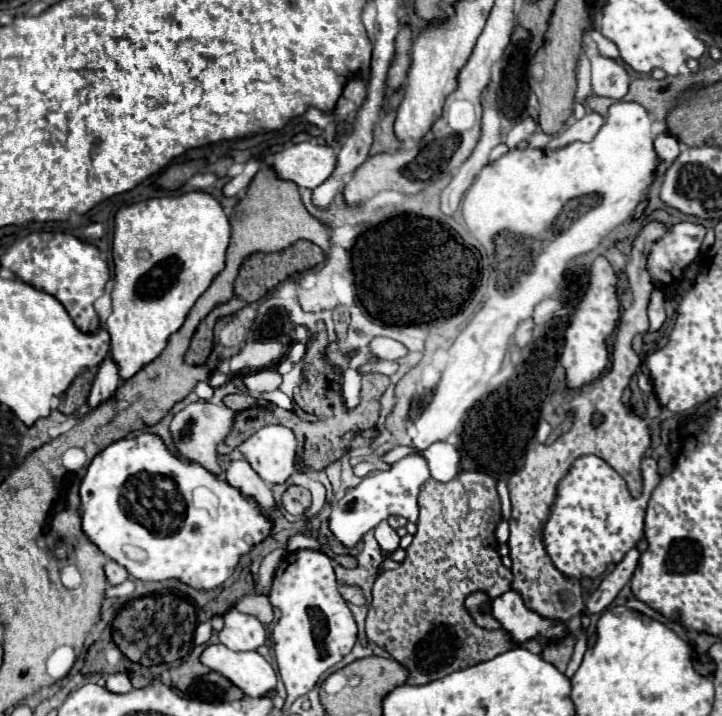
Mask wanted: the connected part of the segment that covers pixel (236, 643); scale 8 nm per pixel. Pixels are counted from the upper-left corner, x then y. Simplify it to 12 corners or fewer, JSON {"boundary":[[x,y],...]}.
{"boundary":[[230,608],[218,638],[230,650],[256,650],[266,628],[256,616]]}

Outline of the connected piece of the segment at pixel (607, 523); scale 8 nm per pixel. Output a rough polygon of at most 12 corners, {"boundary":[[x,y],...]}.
{"boundary":[[594,454],[558,482],[542,536],[566,578],[600,576],[644,536],[662,476],[632,498]]}

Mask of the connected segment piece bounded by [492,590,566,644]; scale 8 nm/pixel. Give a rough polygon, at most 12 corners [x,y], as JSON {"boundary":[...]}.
{"boundary":[[514,590],[492,602],[492,616],[514,642],[566,636],[562,622],[532,614]]}

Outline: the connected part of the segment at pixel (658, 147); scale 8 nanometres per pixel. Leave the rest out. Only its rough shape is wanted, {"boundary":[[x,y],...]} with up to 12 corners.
{"boundary":[[666,130],[654,140],[660,164],[654,170],[656,178],[680,154],[680,144]]}

